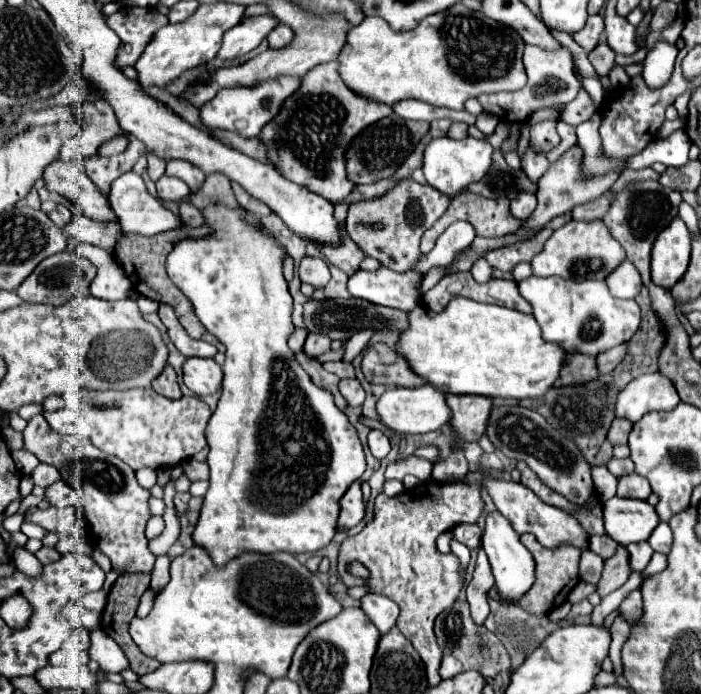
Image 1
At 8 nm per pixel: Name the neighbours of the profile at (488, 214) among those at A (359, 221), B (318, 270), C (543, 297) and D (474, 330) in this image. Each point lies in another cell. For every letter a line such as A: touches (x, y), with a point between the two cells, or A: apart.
A: touches (430, 226)
B: apart
C: apart
D: apart

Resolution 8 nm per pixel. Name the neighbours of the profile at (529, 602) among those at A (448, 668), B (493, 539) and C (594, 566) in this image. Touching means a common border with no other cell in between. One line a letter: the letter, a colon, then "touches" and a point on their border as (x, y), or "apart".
A: apart
B: touches (533, 566)
C: touches (579, 565)

